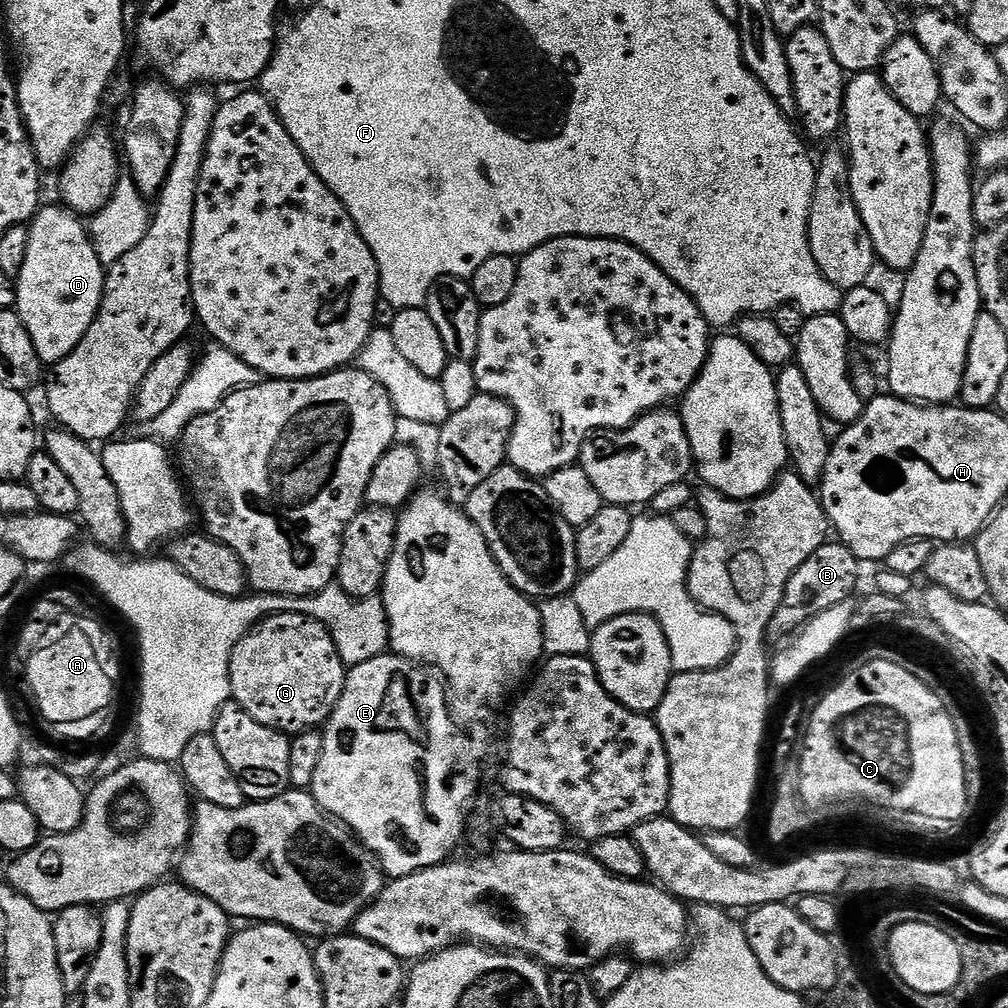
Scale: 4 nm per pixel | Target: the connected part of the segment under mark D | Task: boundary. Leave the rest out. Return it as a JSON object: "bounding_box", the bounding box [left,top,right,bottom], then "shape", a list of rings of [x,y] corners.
{"bounding_box":[15,206,106,366],"shape":[[[67,206],[60,208],[41,207],[32,217],[28,233],[30,234],[30,250],[26,250],[26,262],[22,262],[22,270],[16,282],[18,298],[15,311],[20,314],[20,321],[30,334],[30,342],[34,342],[34,350],[38,354],[41,365],[54,366],[62,358],[66,358],[82,342],[86,330],[94,322],[100,309],[104,293],[104,277],[106,265],[101,262],[92,245],[92,237],[79,215]]]}

